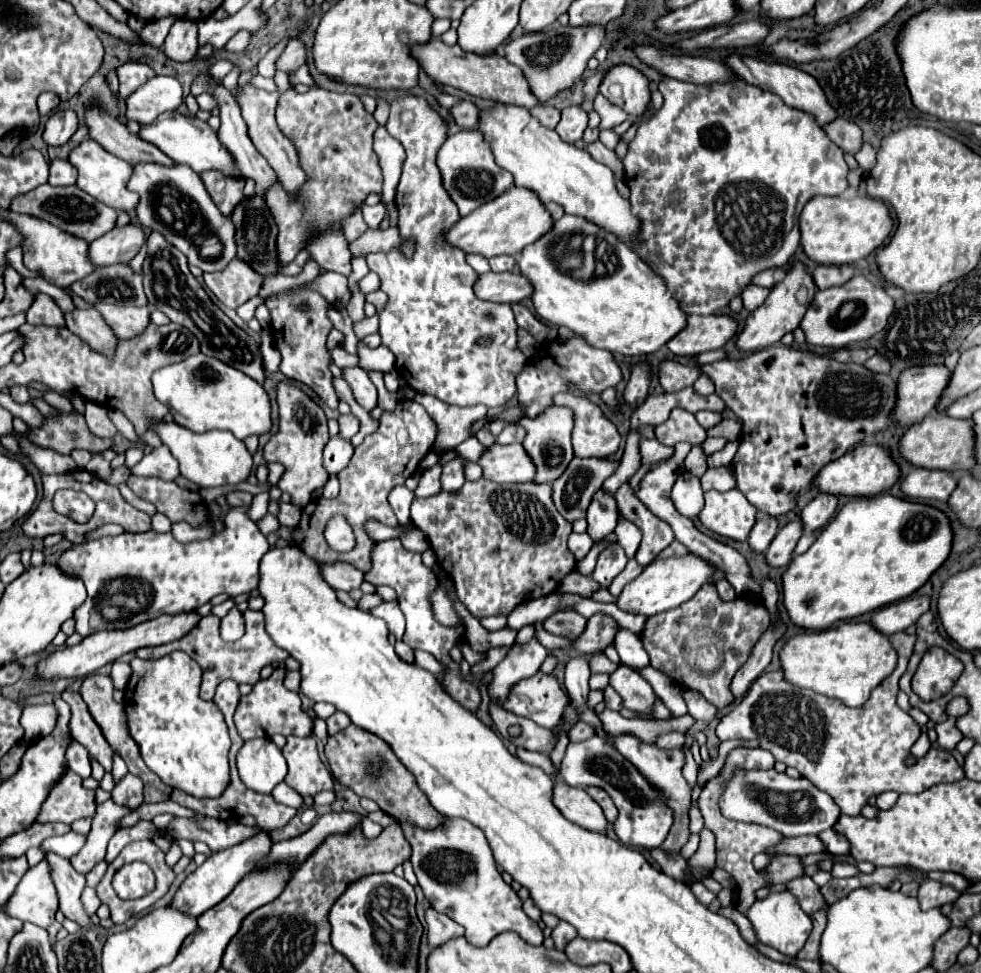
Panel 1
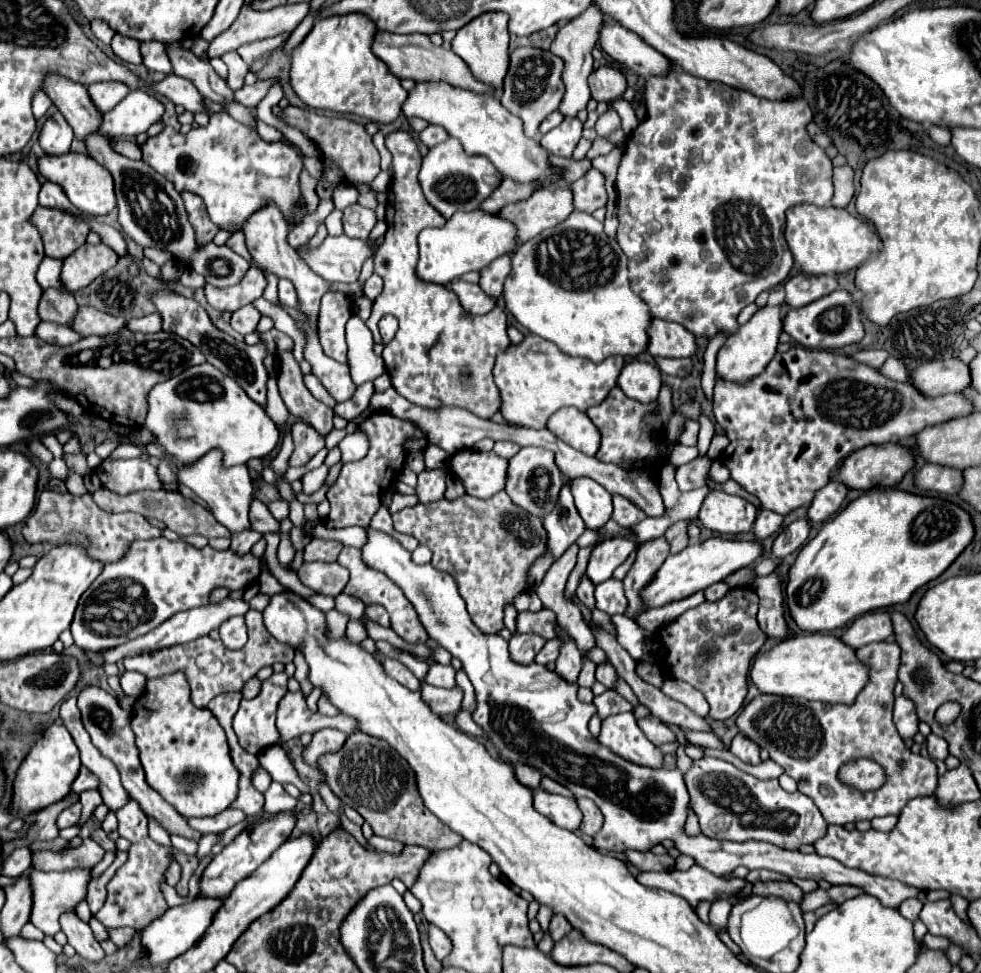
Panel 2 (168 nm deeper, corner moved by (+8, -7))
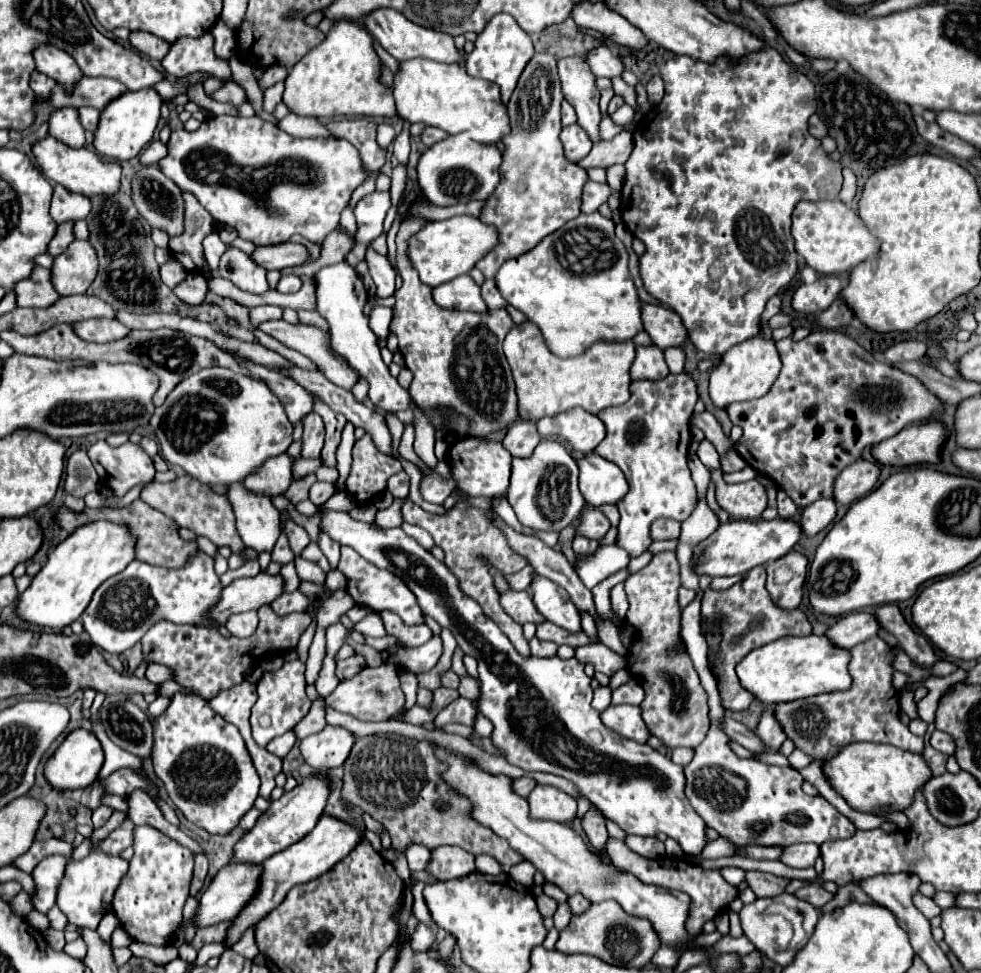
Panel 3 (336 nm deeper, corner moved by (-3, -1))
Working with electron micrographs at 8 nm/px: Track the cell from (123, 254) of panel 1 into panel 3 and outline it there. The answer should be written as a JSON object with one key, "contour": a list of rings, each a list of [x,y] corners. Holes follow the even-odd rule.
{"contour":[[[74,240],[66,252],[54,258],[52,286],[60,296],[84,294],[96,278],[98,260],[88,240]]]}

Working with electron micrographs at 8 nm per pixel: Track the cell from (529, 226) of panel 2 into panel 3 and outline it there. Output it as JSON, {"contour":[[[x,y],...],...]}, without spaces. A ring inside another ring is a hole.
{"contour":[[[534,54],[506,106],[510,116],[510,134],[502,138],[506,146],[504,162],[500,166],[502,180],[494,194],[486,198],[478,216],[480,222],[494,226],[498,232],[498,244],[476,264],[486,278],[494,278],[506,260],[526,254],[542,238],[580,214],[580,196],[588,174],[582,166],[566,160],[564,156],[560,142],[560,102],[562,92],[556,58],[552,54]]]}

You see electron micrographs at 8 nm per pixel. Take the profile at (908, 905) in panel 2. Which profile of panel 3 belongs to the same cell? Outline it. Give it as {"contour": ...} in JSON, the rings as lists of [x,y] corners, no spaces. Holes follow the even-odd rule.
{"contour":[[[916,892],[914,896],[912,896],[912,902],[914,902],[914,906],[928,918],[928,920],[932,920],[934,916],[940,916],[940,908],[934,904],[934,900],[932,898],[926,898],[926,896],[922,896],[920,892]]]}

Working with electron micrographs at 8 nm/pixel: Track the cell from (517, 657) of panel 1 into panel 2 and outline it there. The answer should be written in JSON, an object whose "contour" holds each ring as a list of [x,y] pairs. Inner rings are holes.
{"contour":[[[515,634],[509,640],[509,656],[517,664],[533,664],[537,652],[543,648],[545,640],[535,634]]]}

